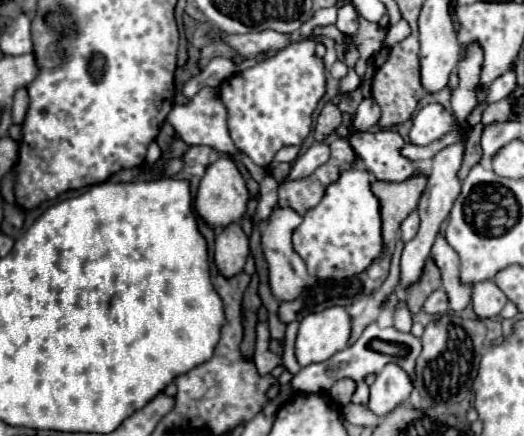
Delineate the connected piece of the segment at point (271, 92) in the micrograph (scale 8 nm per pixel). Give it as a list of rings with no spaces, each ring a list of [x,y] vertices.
[[[313,40],[289,44],[277,56],[225,80],[219,94],[229,112],[229,134],[237,150],[265,168],[285,144],[301,144],[307,138],[313,110],[325,94],[323,60],[315,56]]]

